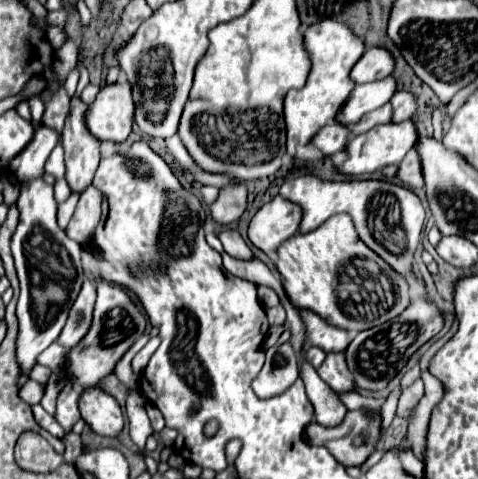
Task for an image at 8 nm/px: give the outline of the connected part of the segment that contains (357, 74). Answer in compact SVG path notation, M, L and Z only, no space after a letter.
M374 46L362 54L362 58L354 64L350 76L356 84L364 84L364 82L374 82L374 80L386 78L392 72L394 72L392 52L382 46Z

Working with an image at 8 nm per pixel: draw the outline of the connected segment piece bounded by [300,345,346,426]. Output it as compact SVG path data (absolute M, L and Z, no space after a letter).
M304 345L302 350L302 380L306 384L308 400L314 406L314 418L322 426L338 426L342 422L342 416L346 414L346 408L340 404L336 392L320 380L316 370L308 364L305 353L309 347Z

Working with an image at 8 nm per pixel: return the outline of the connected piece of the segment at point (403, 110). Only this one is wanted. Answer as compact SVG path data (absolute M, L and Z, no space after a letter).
M398 90L394 94L394 100L390 100L390 104L394 102L394 122L402 122L402 120L410 120L416 114L418 102L416 96L408 90Z

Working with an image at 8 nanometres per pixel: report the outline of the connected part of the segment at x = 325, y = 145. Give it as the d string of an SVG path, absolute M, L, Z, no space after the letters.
M336 122L336 124L330 124L330 126L322 128L322 132L318 132L318 136L312 140L312 144L320 152L324 152L326 156L330 156L330 154L334 154L338 150L344 150L346 144L348 144L348 140L350 140L350 136L352 136L350 128L344 126L344 124L340 124L340 122Z

